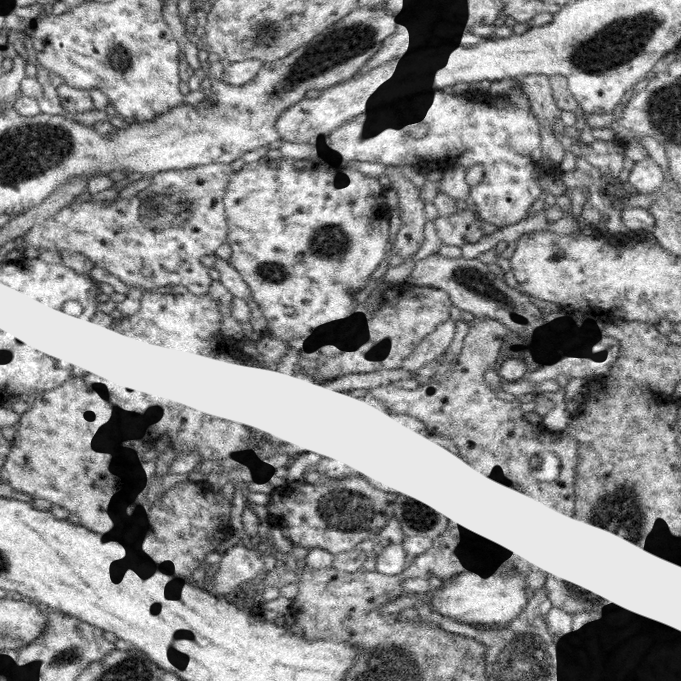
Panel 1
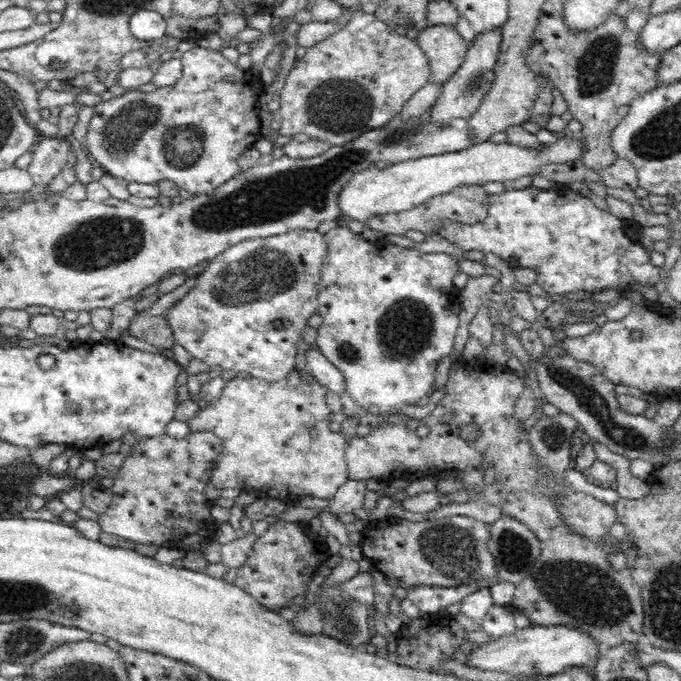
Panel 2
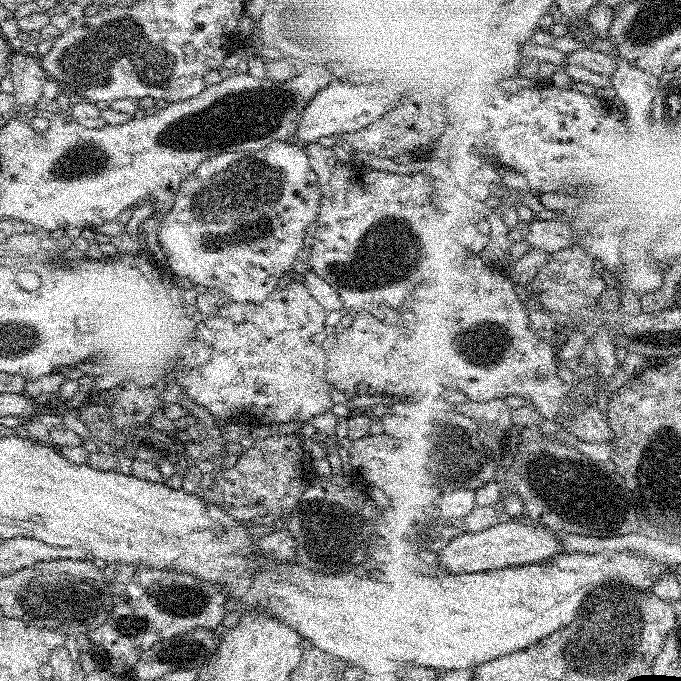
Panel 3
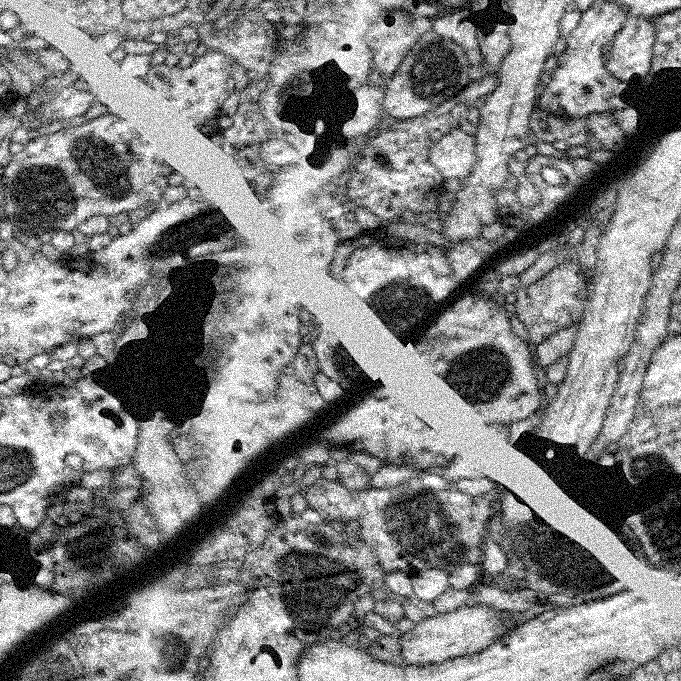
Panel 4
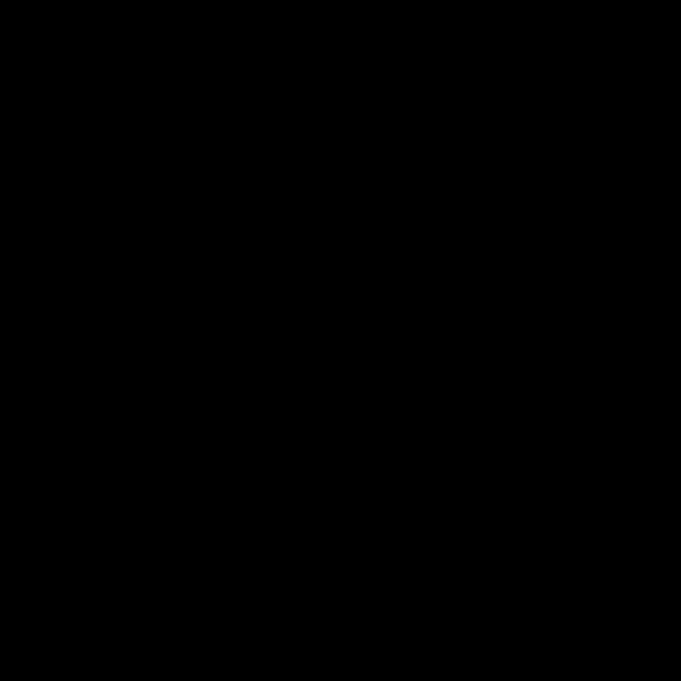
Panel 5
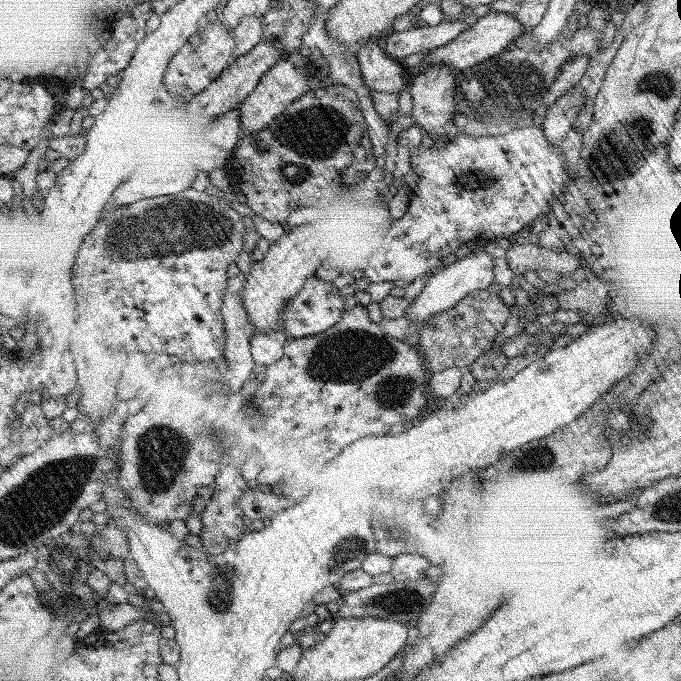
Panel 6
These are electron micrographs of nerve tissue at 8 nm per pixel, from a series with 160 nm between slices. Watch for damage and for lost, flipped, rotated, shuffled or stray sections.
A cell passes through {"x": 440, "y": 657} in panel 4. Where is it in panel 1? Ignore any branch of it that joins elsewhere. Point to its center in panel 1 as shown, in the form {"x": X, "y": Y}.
{"x": 486, "y": 598}

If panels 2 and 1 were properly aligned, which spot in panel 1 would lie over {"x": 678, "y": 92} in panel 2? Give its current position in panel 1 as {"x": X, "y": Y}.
{"x": 611, "y": 9}

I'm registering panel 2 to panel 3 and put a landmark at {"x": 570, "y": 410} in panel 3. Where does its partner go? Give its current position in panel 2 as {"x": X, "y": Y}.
{"x": 581, "y": 517}

